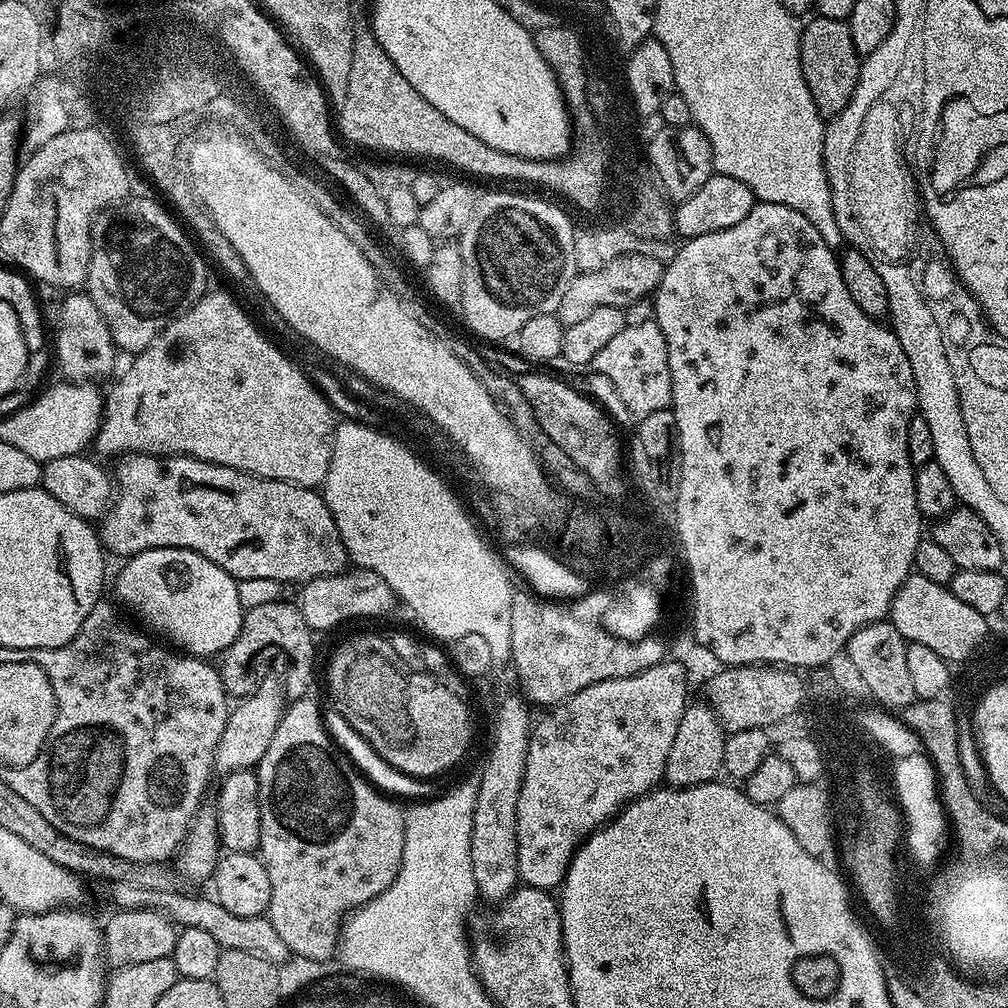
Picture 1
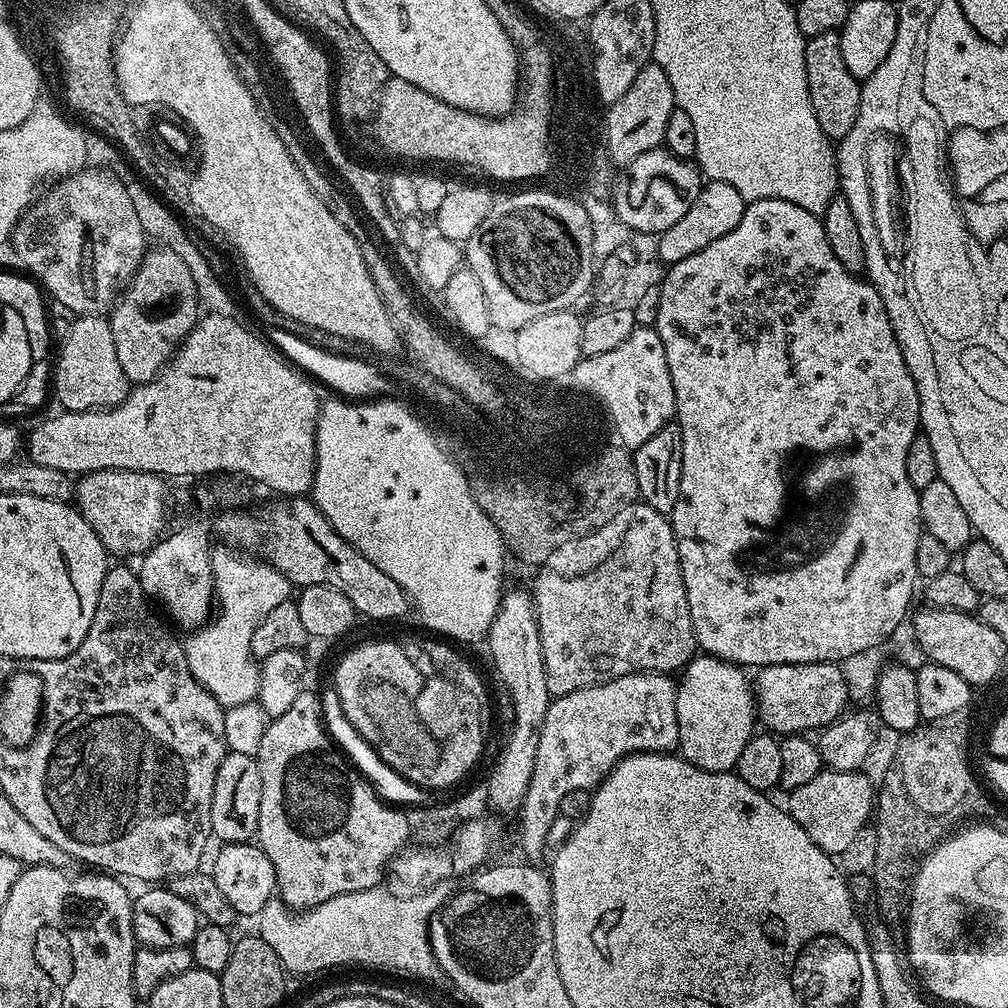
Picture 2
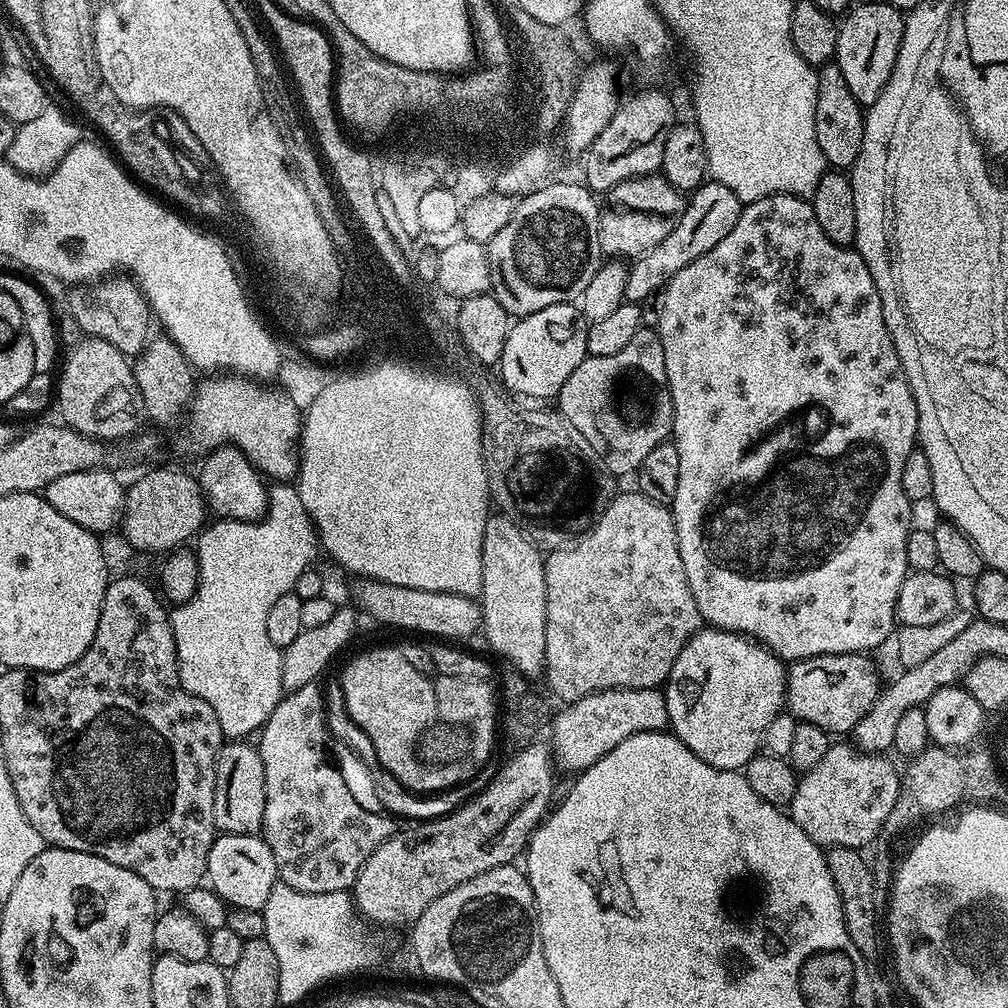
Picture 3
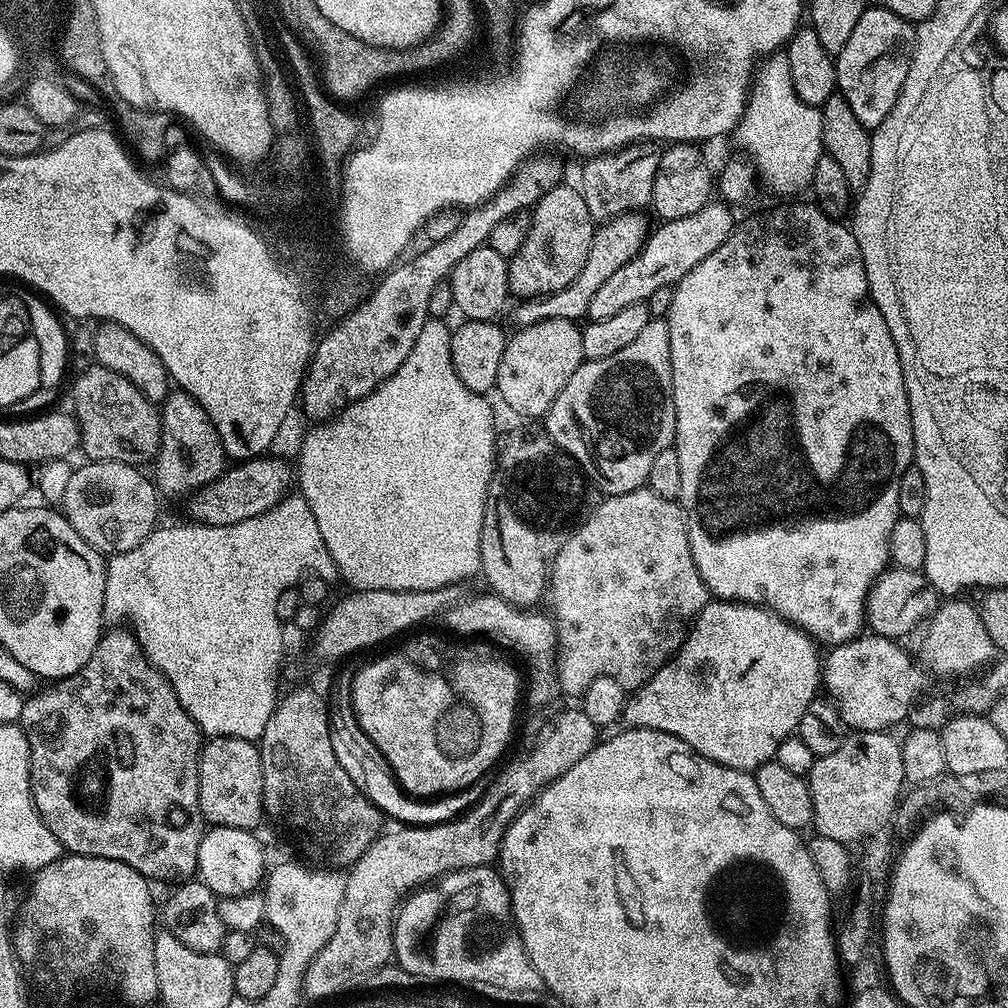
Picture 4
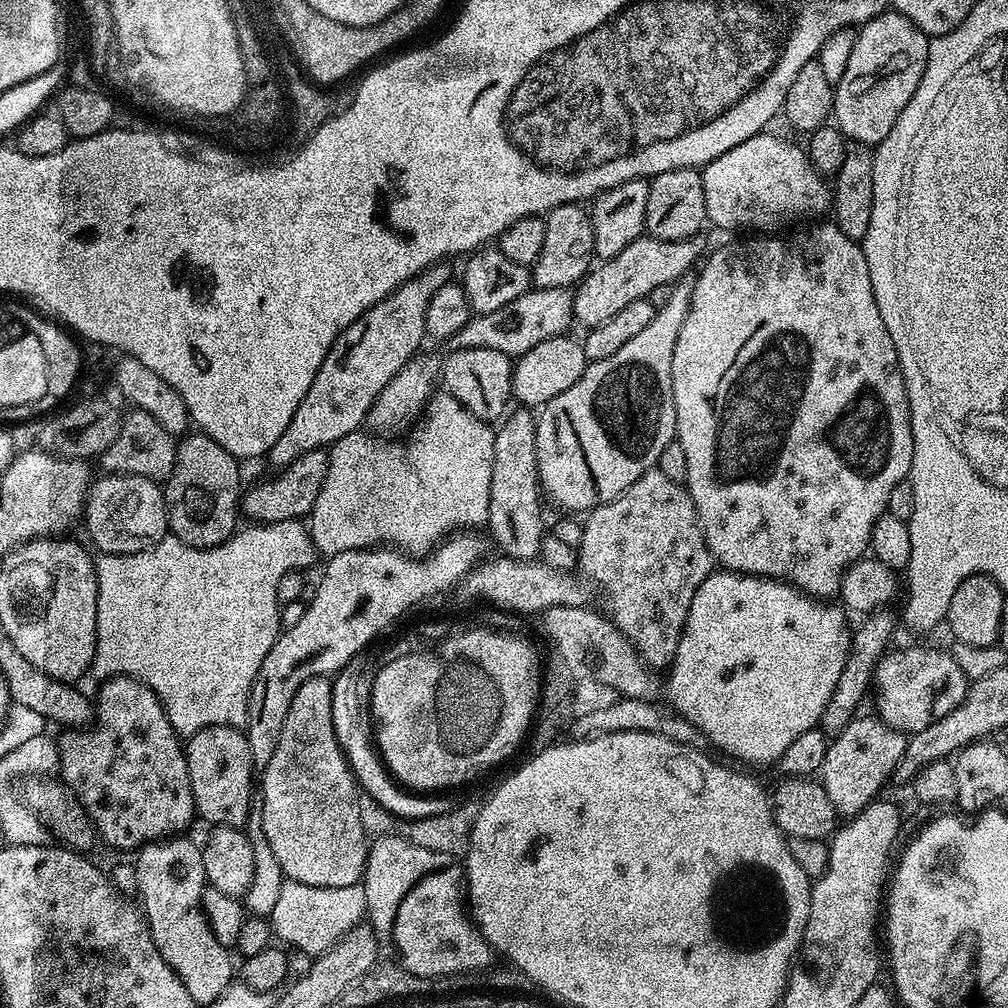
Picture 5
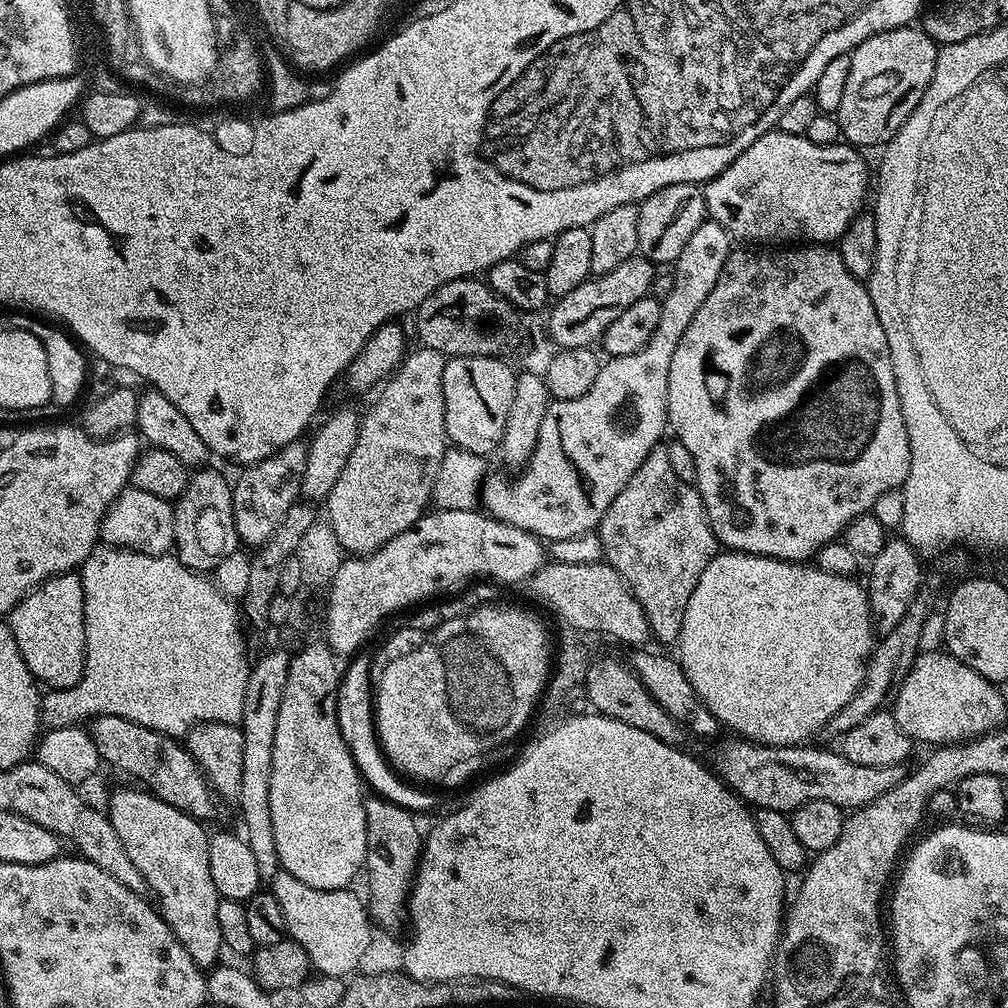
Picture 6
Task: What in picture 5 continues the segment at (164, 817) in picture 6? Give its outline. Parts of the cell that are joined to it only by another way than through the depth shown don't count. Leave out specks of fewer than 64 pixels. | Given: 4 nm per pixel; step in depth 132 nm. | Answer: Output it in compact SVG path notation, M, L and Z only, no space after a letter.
M179 835L155 840L135 853L136 892L158 954L162 954L166 966L182 978L182 986L186 986L196 1005L207 1006L234 983L233 953L214 938L204 909L200 907L206 887L201 845L184 839L188 838Z

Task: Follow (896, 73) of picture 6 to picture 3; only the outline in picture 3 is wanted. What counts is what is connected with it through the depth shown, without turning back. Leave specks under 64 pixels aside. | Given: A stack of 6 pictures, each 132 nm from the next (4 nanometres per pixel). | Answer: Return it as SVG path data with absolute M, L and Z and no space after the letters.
M882 2L855 8L856 5L839 21L834 62L842 70L850 94L854 94L861 106L867 106L875 102L878 94L882 94L882 86L890 82L894 62L898 62L898 46L902 46L905 13Z

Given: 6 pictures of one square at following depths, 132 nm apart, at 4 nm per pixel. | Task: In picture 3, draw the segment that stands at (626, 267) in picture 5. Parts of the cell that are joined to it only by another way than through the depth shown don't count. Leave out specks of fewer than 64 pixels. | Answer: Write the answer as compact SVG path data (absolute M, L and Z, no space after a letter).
M709 179L701 184L695 192L687 197L684 213L674 226L674 230L670 230L670 234L666 234L666 238L662 238L662 242L658 242L658 246L654 246L654 250L639 257L633 263L636 265L632 264L628 268L624 300L644 302L647 296L652 296L655 292L657 295L668 285L670 278L674 278L674 274L678 274L678 270L682 270L682 266L690 266L690 262L694 262L694 258L702 258L702 254L706 254L706 250L714 250L714 246L718 246L718 242L722 242L722 238L726 238L726 234L730 234L730 230L734 230L734 222L738 222L741 207L734 190L722 186L717 180Z

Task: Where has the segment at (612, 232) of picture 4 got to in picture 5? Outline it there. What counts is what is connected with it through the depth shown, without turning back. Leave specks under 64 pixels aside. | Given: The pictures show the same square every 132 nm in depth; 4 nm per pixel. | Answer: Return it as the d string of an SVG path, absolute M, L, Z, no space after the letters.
M533 287L526 294L514 298L514 302L506 302L506 306L502 306L499 310L494 310L485 316L472 315L466 322L466 326L462 326L462 330L458 330L458 334L454 334L446 341L447 351L489 348L490 350L498 350L507 356L519 358L522 354L526 354L526 350L534 350L534 346L538 346L538 342L546 342L546 338L563 336L569 331L568 327L573 327L572 298L573 293L567 288Z

